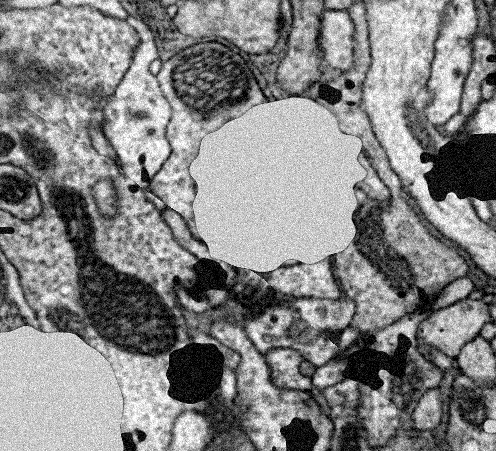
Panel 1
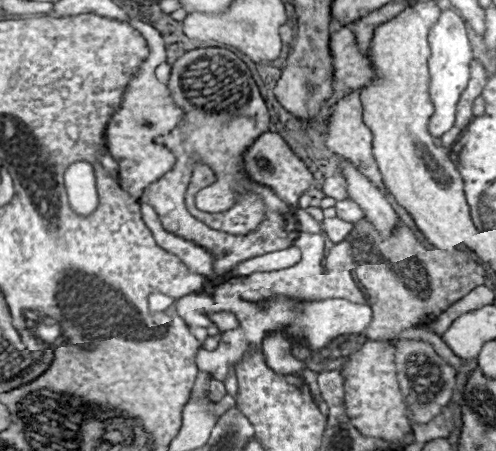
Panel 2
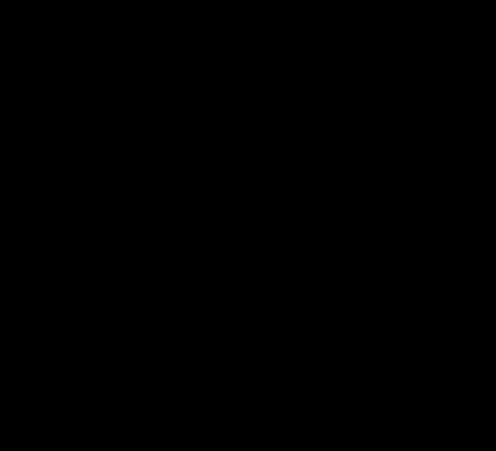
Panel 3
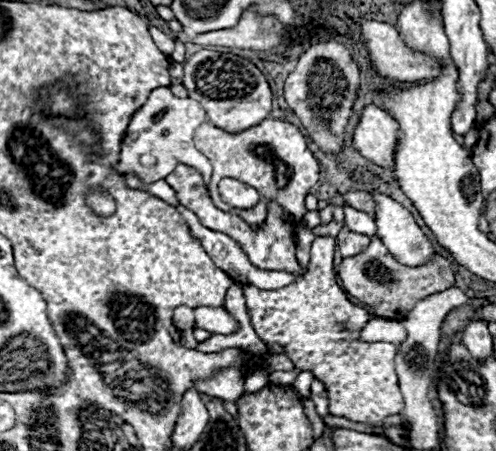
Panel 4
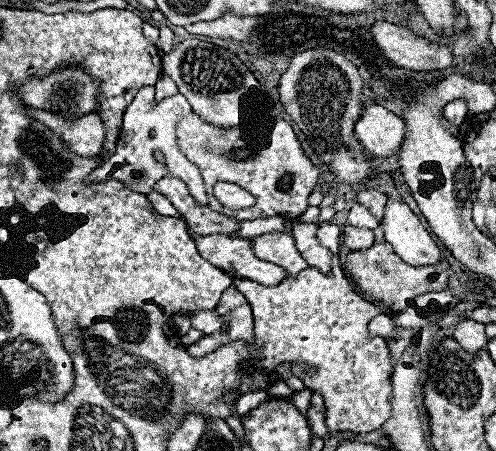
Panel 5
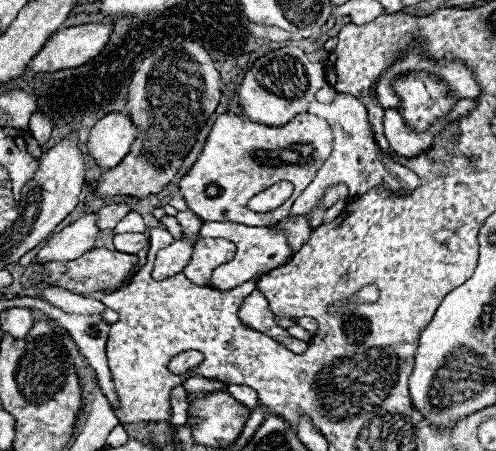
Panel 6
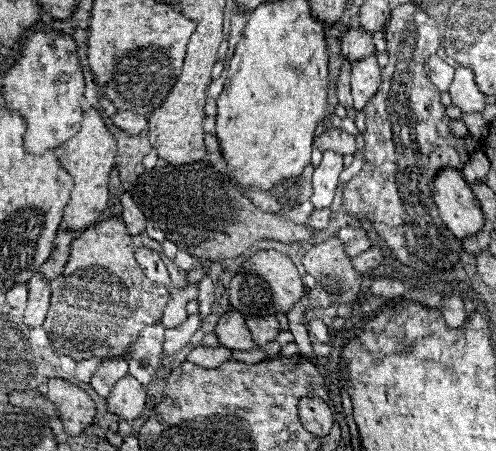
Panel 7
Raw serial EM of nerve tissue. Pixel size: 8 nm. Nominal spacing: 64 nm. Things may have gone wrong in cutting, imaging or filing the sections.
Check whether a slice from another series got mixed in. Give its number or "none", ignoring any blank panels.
7

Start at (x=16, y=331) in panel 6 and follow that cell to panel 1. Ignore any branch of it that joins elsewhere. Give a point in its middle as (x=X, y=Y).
(x=477, y=360)

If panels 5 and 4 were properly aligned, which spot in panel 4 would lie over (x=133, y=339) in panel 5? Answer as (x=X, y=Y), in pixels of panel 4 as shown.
(x=139, y=339)

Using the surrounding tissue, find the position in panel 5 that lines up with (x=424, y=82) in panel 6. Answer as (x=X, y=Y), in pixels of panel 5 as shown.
(x=60, y=82)

